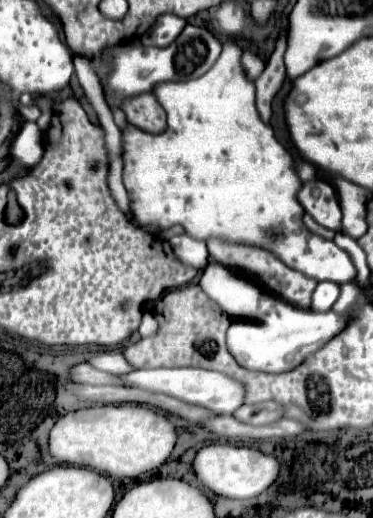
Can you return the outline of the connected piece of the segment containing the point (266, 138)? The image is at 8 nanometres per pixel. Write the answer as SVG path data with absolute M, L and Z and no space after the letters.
M226 43L206 75L192 81L164 83L154 89L154 95L168 113L168 129L164 133L144 133L134 125L124 129L124 185L130 195L134 219L140 225L158 225L162 229L182 225L188 235L202 241L220 237L230 243L256 245L272 251L288 267L316 281L352 283L356 279L356 267L350 255L334 241L316 237L302 223L304 209L296 201L302 181L292 167L292 155L276 141L272 127L262 123L256 111L256 89L246 79L240 55L242 51L236 45Z

